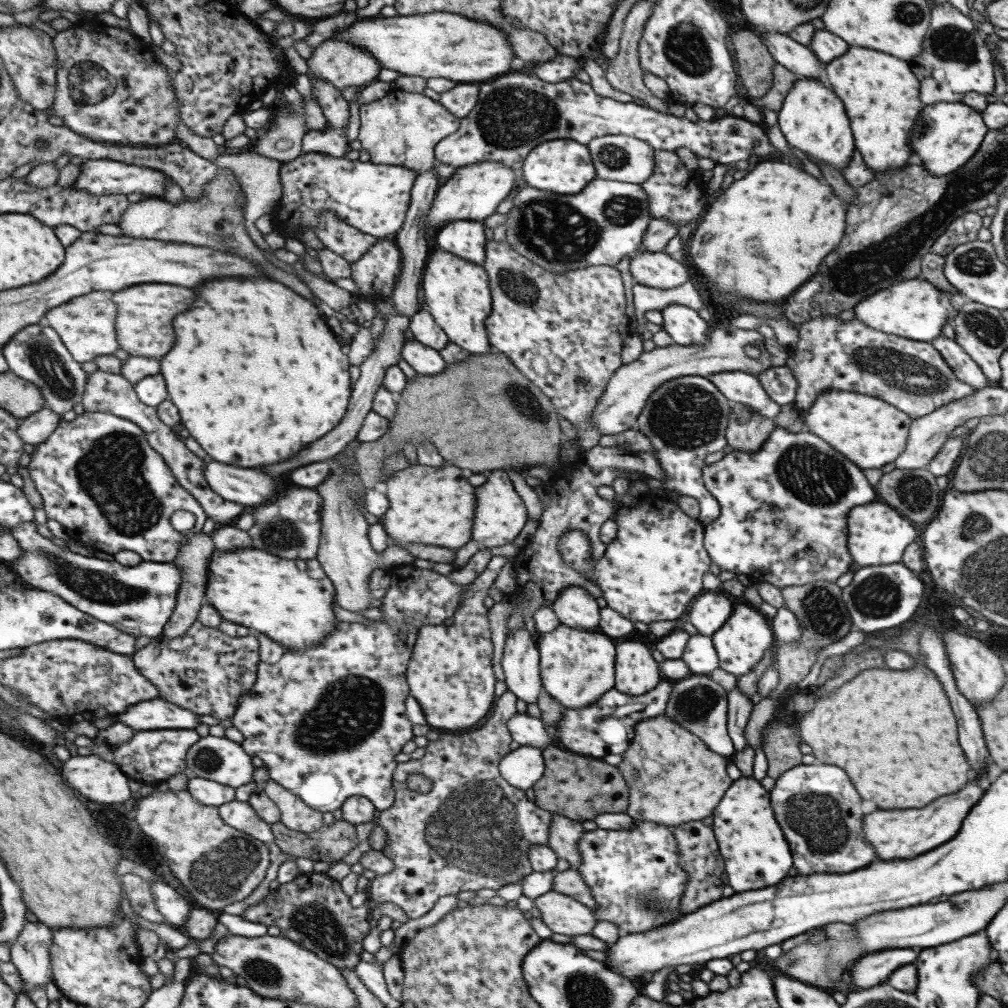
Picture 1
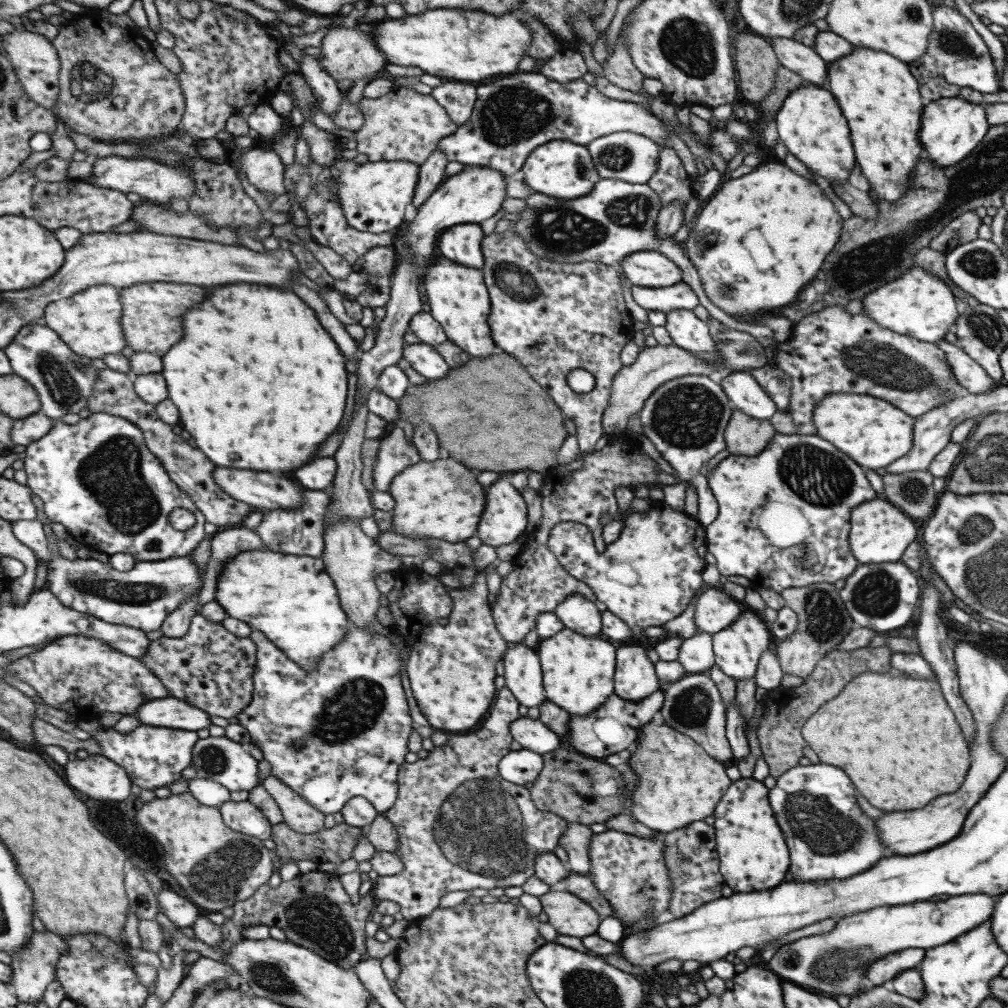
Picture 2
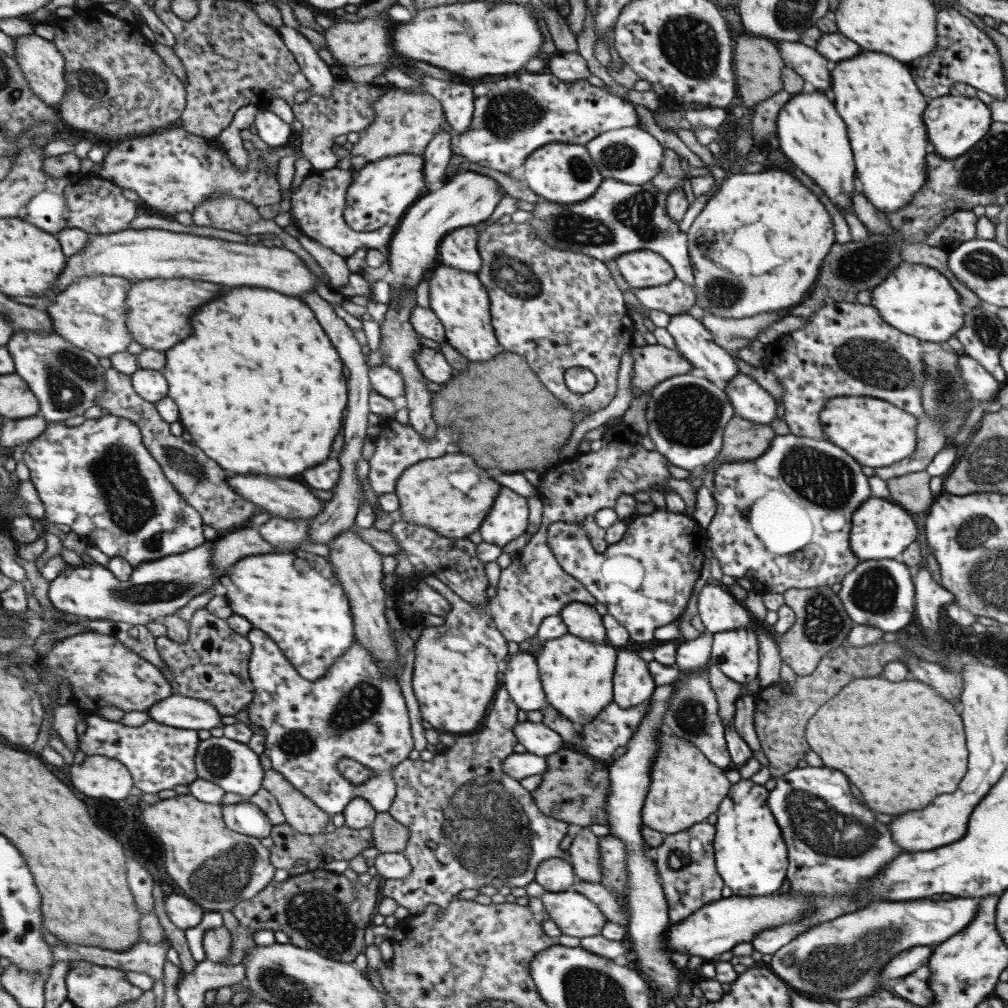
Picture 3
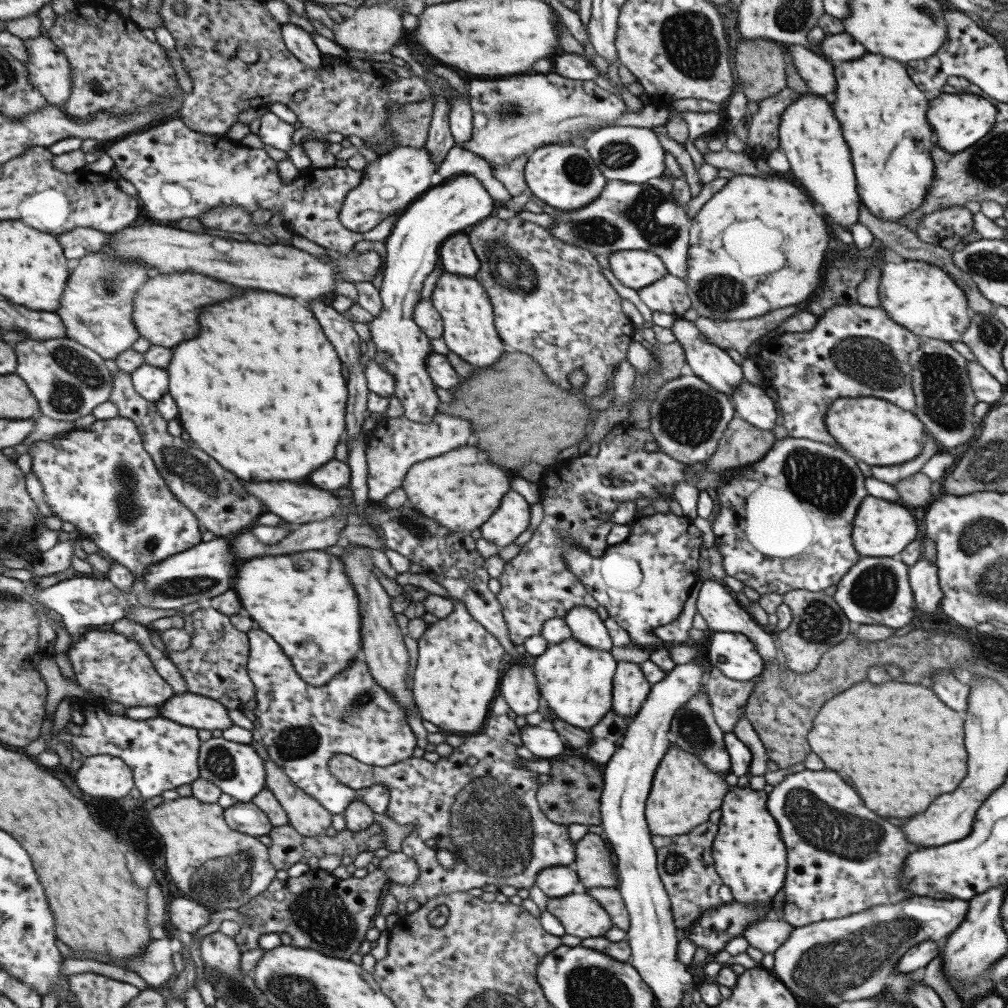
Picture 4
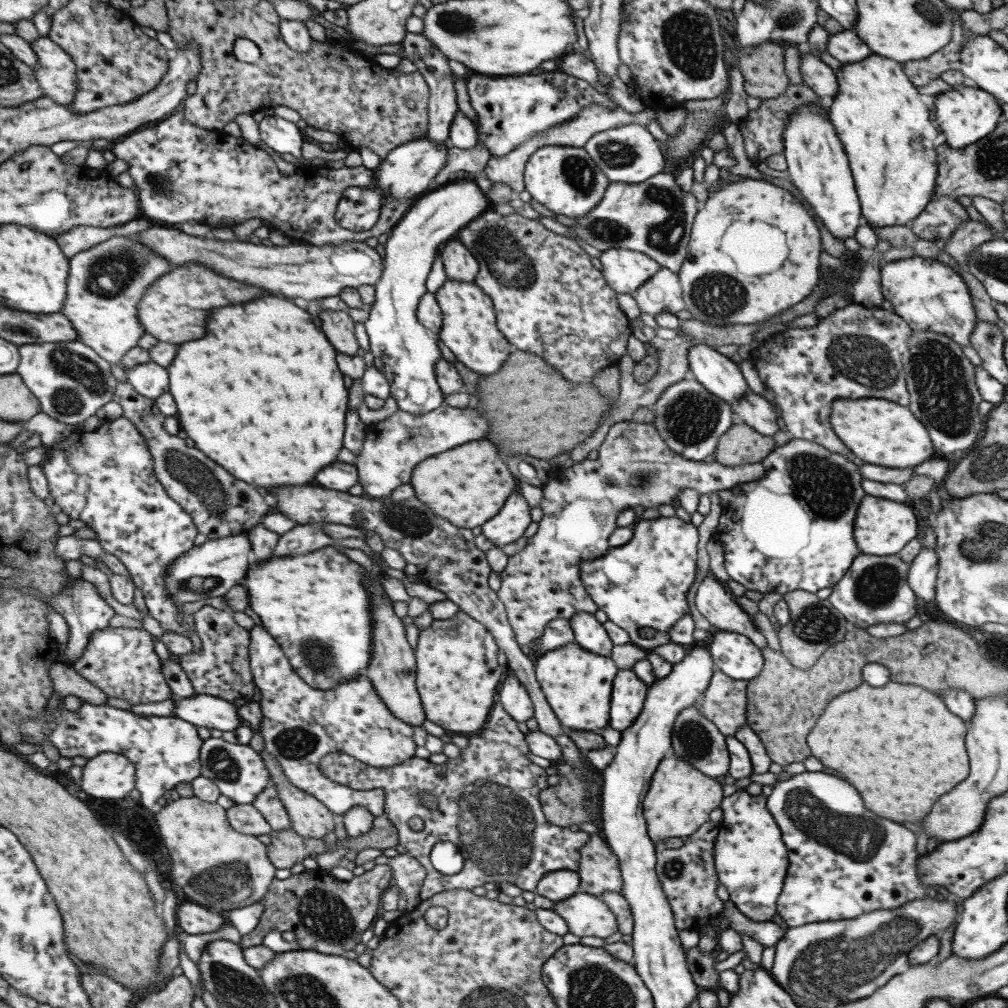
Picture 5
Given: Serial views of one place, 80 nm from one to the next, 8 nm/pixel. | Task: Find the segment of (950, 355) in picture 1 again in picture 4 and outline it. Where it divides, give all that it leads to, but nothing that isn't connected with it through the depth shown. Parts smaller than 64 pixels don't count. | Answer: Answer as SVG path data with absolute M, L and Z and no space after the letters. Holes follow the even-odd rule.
M976 361L966 362L966 371L975 398L994 406L1002 396L1003 386Z

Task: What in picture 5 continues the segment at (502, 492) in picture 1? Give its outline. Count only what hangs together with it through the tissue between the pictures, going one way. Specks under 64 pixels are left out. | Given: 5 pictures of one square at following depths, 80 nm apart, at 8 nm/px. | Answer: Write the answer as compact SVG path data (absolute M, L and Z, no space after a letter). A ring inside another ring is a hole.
M512 492L495 516L480 526L481 534L496 547L515 542L531 522L529 509L520 493Z

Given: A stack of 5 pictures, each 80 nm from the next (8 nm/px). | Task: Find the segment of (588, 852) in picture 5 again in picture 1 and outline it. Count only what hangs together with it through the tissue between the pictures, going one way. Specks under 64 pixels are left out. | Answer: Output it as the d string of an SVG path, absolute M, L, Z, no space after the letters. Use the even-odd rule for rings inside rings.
M555 814L549 824L549 836L547 836L547 847L556 854L557 859L566 860L569 867L576 869L579 866L577 844L583 834L581 824L569 818L563 818Z

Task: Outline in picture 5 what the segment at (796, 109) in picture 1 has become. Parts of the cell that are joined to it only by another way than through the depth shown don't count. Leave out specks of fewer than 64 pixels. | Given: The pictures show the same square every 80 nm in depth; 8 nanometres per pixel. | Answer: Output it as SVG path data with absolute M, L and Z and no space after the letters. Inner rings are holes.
M803 105L787 120L782 132L787 179L799 190L817 220L827 226L833 237L843 241L853 237L855 228L861 224L862 214L843 145L832 123L821 115L817 107Z

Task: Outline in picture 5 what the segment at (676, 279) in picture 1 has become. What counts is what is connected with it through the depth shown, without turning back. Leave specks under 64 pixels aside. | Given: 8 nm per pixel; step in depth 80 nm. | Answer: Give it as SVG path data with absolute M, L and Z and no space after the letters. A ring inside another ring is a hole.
M609 248L599 255L603 280L616 293L631 294L660 269L652 258L625 248Z

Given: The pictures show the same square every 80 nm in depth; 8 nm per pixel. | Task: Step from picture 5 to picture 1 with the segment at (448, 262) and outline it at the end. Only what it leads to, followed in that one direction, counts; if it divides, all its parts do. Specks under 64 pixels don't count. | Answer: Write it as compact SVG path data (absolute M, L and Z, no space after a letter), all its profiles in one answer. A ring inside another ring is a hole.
M456 220L439 229L433 240L437 244L436 248L482 265L486 243L483 230L481 221Z

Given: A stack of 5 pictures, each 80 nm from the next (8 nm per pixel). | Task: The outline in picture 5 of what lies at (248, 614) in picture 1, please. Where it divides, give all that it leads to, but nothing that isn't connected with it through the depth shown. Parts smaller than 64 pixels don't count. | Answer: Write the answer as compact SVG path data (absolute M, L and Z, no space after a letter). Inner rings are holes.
M325 546L309 554L271 558L267 562L249 564L241 585L247 590L248 608L259 618L260 625L275 639L296 675L308 687L327 690L363 672L370 659L371 593L364 587L376 581L355 561L347 559L337 546Z

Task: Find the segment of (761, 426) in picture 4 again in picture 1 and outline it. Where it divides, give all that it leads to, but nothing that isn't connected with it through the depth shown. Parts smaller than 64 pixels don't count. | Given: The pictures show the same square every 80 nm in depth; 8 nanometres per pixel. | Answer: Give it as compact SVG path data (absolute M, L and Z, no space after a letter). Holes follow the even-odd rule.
M741 371L718 372L707 380L731 404L747 406L749 411L772 420L779 414L779 405L767 397L756 376Z

